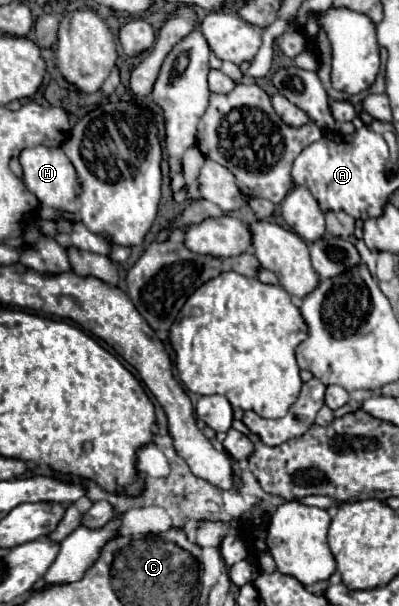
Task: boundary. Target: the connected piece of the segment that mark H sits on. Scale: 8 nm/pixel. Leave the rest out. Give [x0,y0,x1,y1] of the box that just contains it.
[20,146,78,212]

